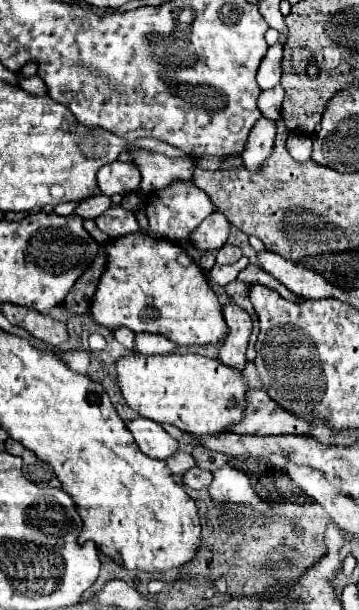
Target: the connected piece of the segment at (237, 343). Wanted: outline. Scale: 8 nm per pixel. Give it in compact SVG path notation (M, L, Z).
M227 303L223 307L223 317L225 317L225 323L229 327L229 333L227 333L227 337L219 349L217 359L223 365L229 365L229 367L241 371L247 363L245 351L247 351L247 343L251 337L253 323L251 323L249 313L243 311L241 307L233 305L233 303Z

